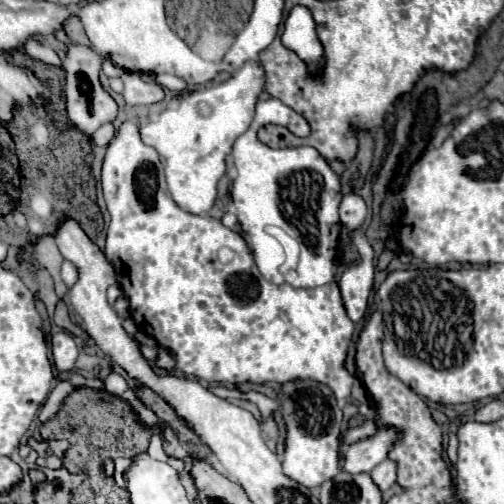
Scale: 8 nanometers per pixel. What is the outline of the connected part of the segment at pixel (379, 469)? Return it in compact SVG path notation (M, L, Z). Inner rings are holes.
M389 458L371 470L371 478L377 484L377 488L381 488L381 492L385 492L389 486L395 484L395 470L397 470L395 462Z

